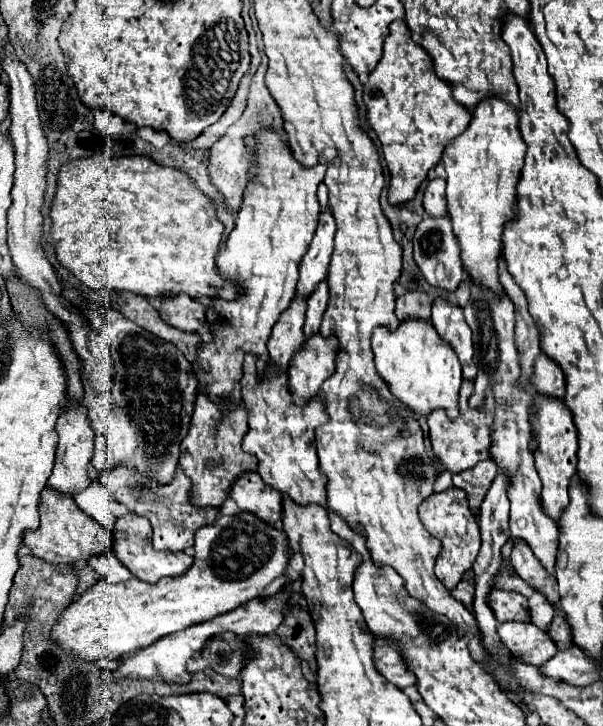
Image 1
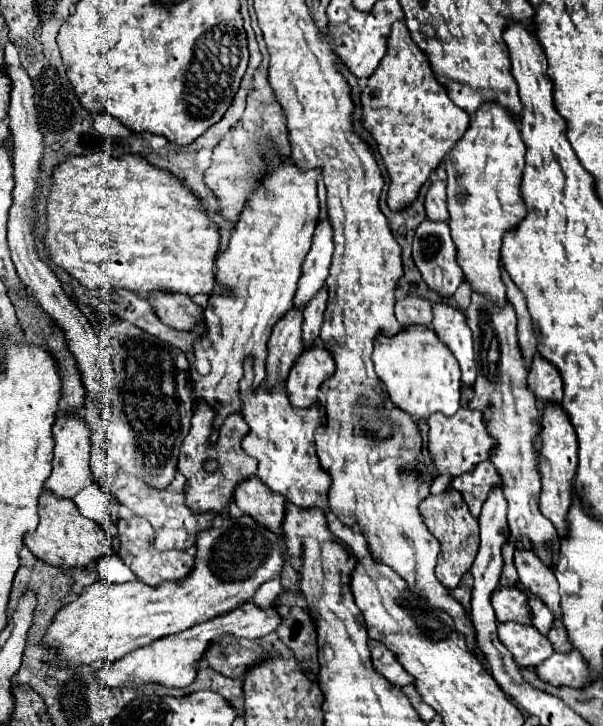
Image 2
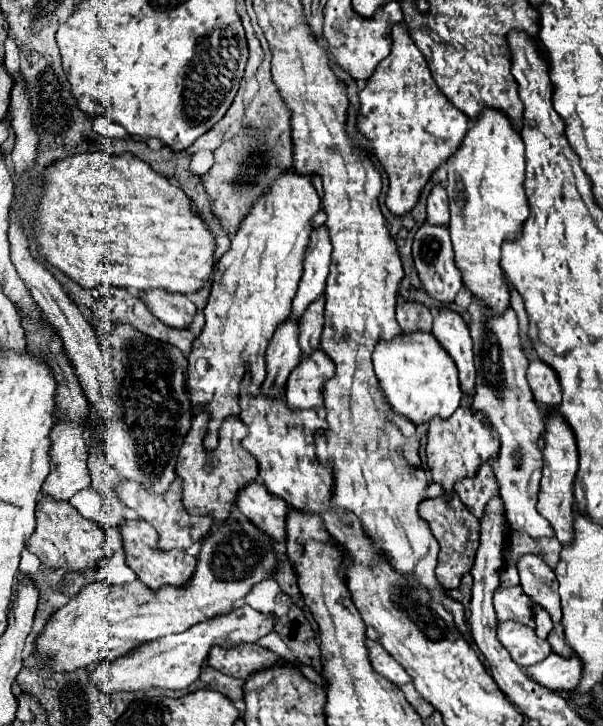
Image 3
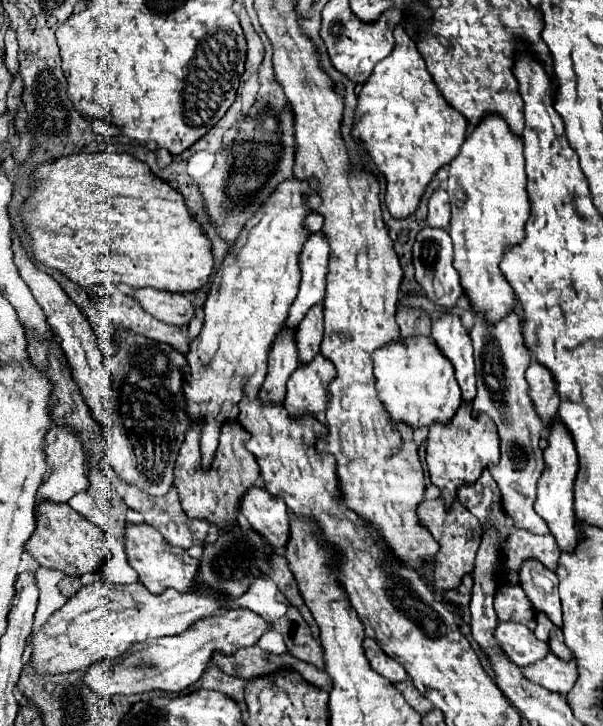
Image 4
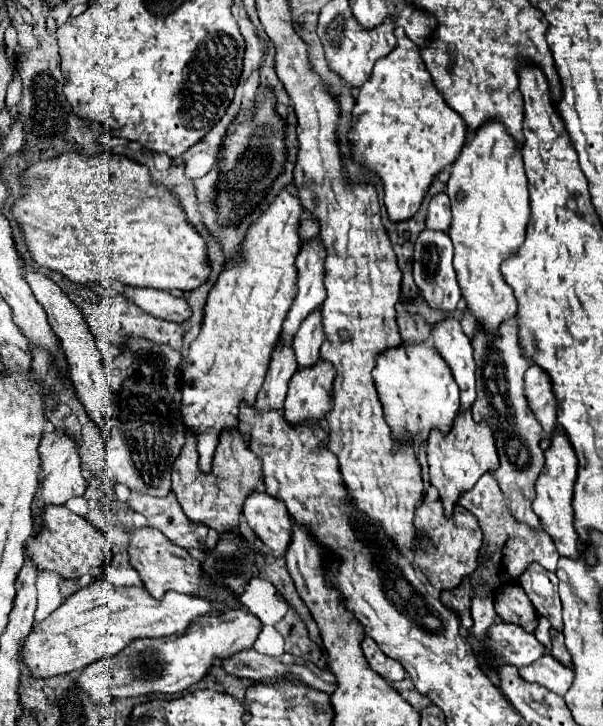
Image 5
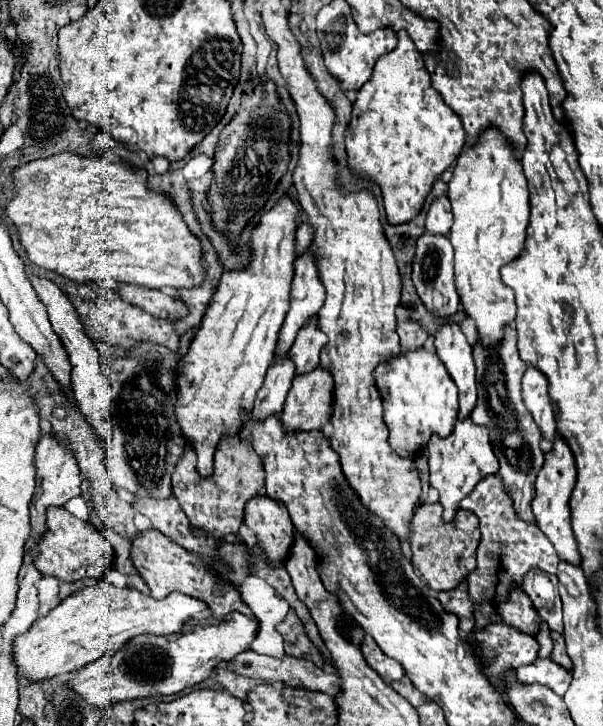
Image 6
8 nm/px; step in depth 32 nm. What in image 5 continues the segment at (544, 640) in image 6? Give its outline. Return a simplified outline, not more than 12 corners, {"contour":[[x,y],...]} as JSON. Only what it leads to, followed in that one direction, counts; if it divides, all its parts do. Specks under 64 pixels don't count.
{"contour":[[540,618],[534,636],[544,646],[544,656],[552,650],[550,626]]}

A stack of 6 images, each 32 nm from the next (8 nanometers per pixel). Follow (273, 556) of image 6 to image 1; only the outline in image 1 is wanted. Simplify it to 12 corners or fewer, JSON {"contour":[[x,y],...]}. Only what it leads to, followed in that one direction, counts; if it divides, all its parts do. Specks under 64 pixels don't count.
{"contour":[[246,472],[230,492],[240,510],[276,524],[282,494],[258,472]]}

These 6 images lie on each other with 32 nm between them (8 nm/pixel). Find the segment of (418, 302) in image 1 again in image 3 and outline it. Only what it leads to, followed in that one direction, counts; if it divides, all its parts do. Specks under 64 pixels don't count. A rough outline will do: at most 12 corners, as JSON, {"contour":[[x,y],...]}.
{"contour":[[398,300],[402,334],[430,332],[432,314],[416,302]]}

